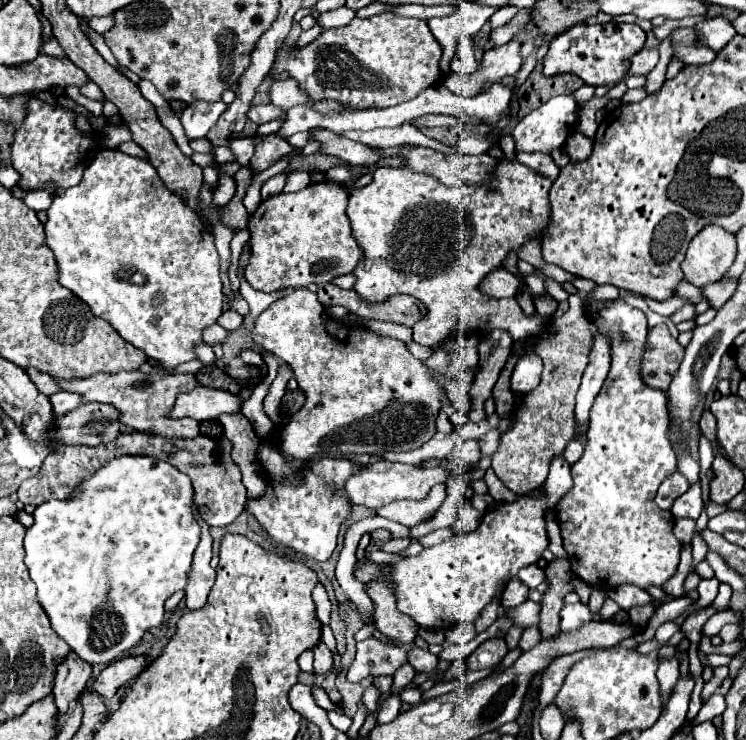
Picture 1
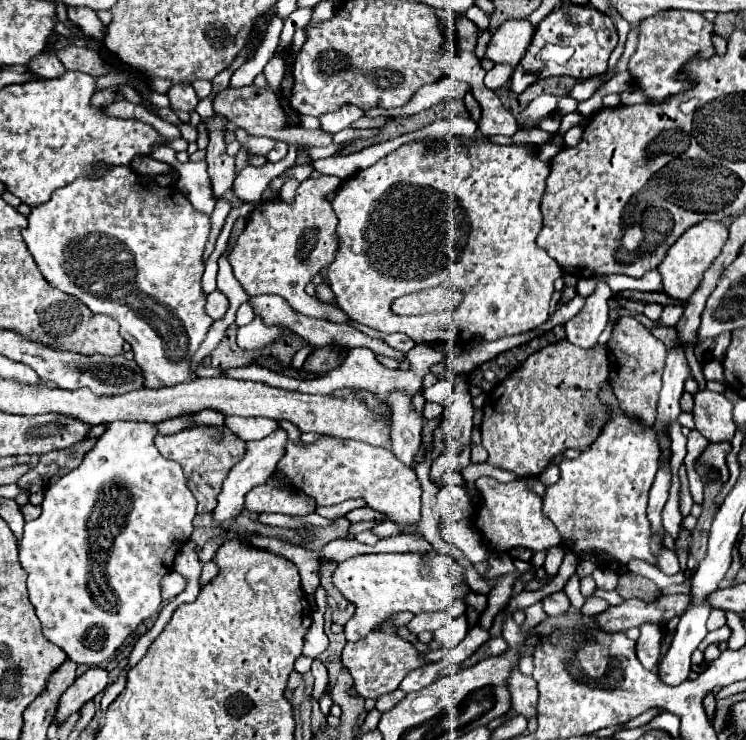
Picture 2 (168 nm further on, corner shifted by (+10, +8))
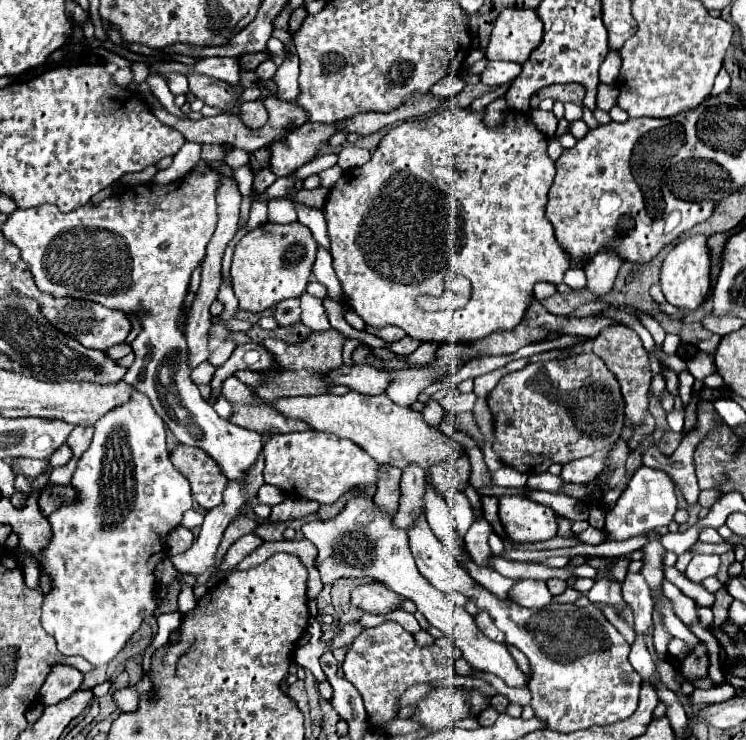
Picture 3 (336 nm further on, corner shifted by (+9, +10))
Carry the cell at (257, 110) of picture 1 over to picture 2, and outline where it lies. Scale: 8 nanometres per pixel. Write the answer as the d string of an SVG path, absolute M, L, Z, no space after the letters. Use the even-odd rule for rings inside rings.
M244 86L244 88L226 88L214 98L214 112L226 116L234 126L244 128L248 134L254 136L268 136L282 140L286 144L298 144L298 146L330 146L332 144L332 134L326 134L322 128L316 130L306 130L302 124L290 122L290 116L282 108L280 100L274 96L270 88L256 88Z

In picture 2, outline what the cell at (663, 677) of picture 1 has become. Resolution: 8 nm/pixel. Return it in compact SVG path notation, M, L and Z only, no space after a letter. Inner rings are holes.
M658 624L640 626L640 638L636 644L636 654L642 666L648 670L656 670L662 656L662 630Z

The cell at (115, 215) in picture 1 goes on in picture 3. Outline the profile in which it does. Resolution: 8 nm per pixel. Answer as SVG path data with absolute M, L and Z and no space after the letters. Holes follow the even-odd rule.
M209 170L203 174L189 172L181 180L171 184L141 184L125 190L117 198L105 198L101 204L91 206L85 204L63 214L55 206L37 206L31 210L15 210L7 216L1 232L21 250L23 262L31 268L35 284L39 290L51 296L71 296L81 300L99 302L107 308L115 308L127 314L137 314L137 310L149 310L149 314L139 312L139 320L143 324L143 332L139 332L137 346L133 346L135 362L123 376L123 380L135 390L149 396L155 412L165 420L167 428L175 434L175 438L185 446L195 446L207 452L223 476L229 482L243 482L243 476L251 464L255 464L263 438L261 434L235 426L229 420L217 416L213 406L205 402L199 394L199 388L191 382L191 368L187 364L187 342L183 330L177 326L177 318L181 314L181 304L187 296L187 286L191 272L201 264L205 256L205 248L217 226L217 188L219 176Z

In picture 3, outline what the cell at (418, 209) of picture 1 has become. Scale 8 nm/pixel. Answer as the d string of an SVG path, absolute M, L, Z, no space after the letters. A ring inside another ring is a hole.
M449 108L441 114L435 114L435 116L429 116L423 120L407 120L407 122L401 122L399 126L391 128L379 142L377 150L373 152L373 156L367 164L343 172L343 176L337 180L337 184L329 190L327 202L323 206L323 214L327 220L327 232L329 232L329 240L331 240L329 250L333 256L333 268L337 272L339 282L341 282L341 290L343 290L347 306L353 308L353 312L357 316L361 316L367 322L367 326L381 328L381 326L393 324L393 326L403 328L407 332L407 336L421 340L421 342L433 340L433 342L469 344L469 342L481 340L497 330L513 330L515 326L519 326L525 316L525 310L533 298L533 286L541 280L561 282L563 274L569 268L569 256L567 256L567 252L563 252L563 248L555 240L553 226L545 218L547 192L549 192L549 186L555 178L555 162L547 156L547 144L549 144L549 138L525 116L525 112L515 112L515 110L507 110L503 120L493 128L483 122L483 112L473 112L467 108ZM437 172L459 172L459 176L455 176L455 180L451 176L443 176L443 180L437 180ZM449 272L461 274L471 280L473 290L471 290L469 302L458 309L446 308L432 312L419 310L415 306L415 298L421 294L441 294L443 278Z

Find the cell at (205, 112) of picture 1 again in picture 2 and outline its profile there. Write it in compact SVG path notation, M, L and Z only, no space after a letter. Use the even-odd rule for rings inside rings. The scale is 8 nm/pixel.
M178 84L178 86L172 86L166 94L170 98L170 108L176 110L176 112L194 112L200 98L196 94L196 90L192 86L184 86L184 84Z

